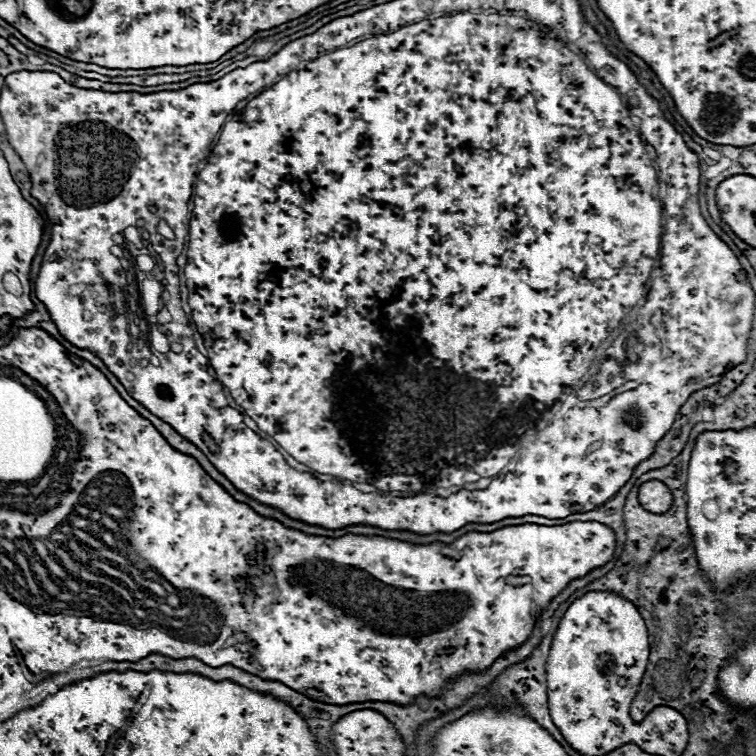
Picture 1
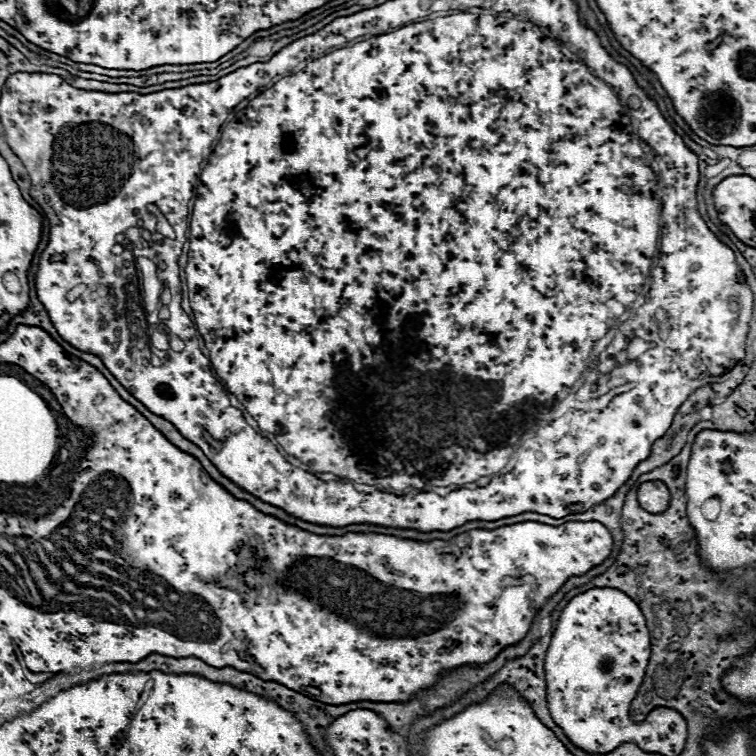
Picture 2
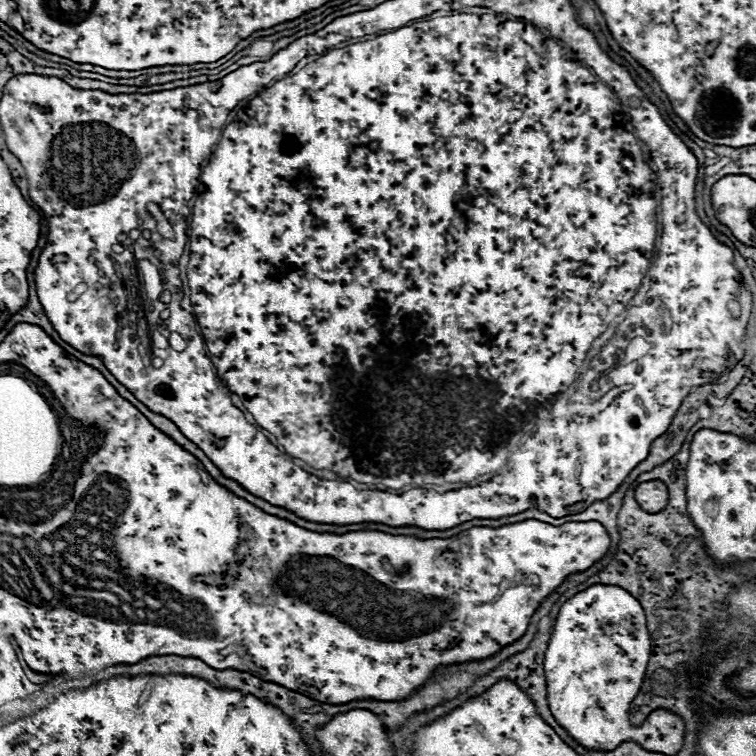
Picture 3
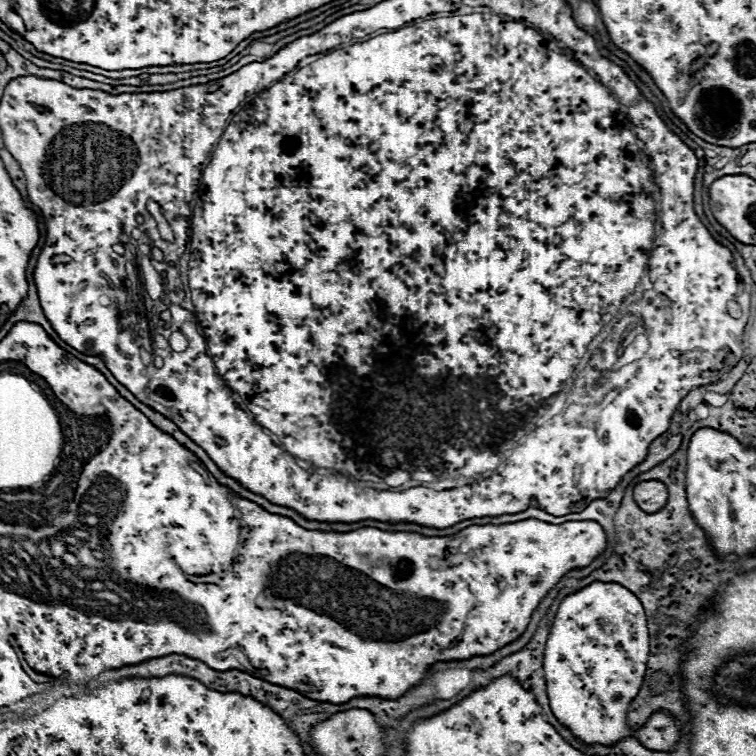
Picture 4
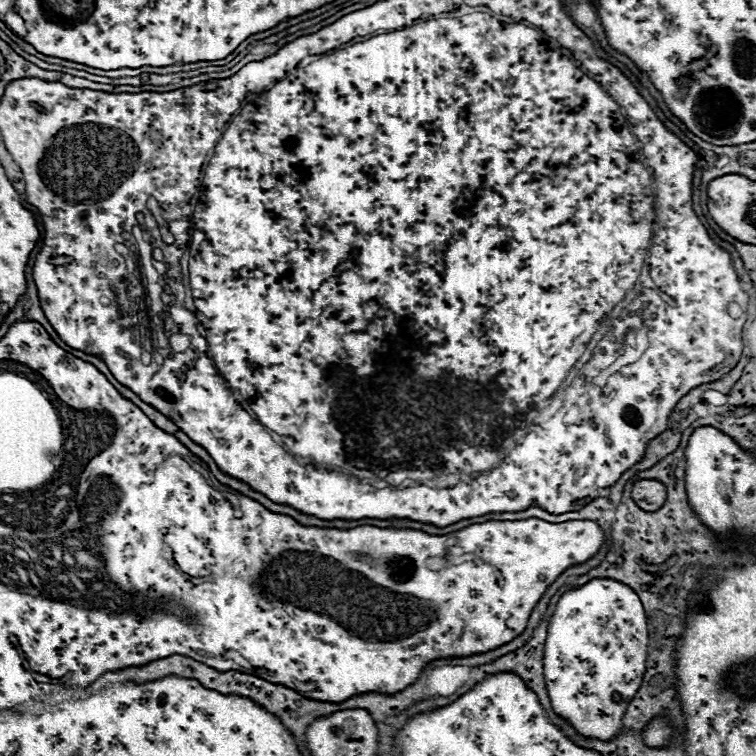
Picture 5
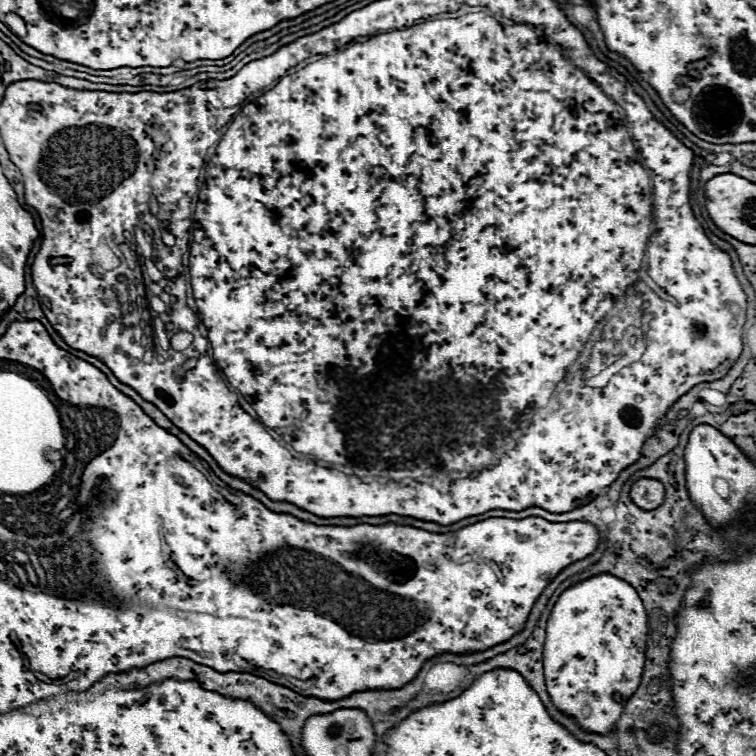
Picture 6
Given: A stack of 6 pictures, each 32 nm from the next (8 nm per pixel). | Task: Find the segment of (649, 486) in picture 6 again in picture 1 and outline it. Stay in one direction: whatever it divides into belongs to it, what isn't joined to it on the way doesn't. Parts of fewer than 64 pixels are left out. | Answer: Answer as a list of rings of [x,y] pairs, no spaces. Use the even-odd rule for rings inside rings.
[[[650,480],[640,486],[638,500],[640,500],[642,508],[646,508],[648,512],[662,514],[672,506],[672,492],[668,490],[668,486],[664,482]]]

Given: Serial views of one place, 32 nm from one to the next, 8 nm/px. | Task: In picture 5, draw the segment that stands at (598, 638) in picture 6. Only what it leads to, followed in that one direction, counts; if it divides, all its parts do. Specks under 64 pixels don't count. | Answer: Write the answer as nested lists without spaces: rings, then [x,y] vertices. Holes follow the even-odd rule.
[[[594,578],[562,594],[548,622],[548,636],[544,644],[544,676],[554,712],[572,722],[584,736],[602,740],[616,736],[620,732],[626,704],[630,702],[630,696],[634,696],[634,692],[640,688],[646,664],[646,648],[646,614],[638,594],[630,586],[614,578]]]

